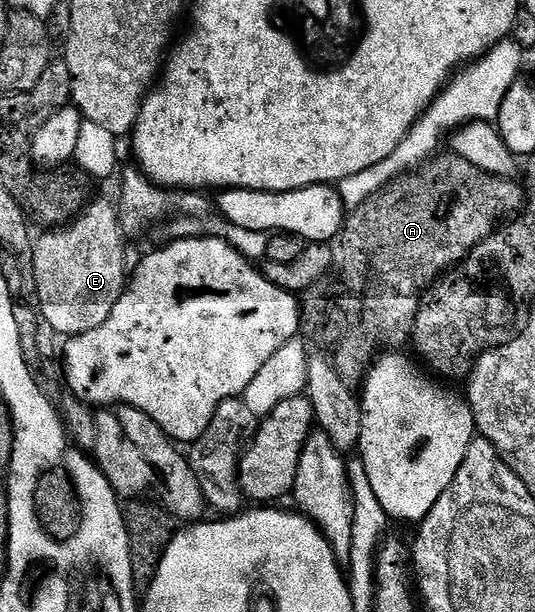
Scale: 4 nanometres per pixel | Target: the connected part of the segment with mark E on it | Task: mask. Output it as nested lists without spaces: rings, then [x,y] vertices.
[[[97,197],[93,203],[91,200],[71,223],[45,231],[48,232],[41,239],[39,236],[35,240],[32,249],[34,299],[43,322],[47,326],[49,323],[58,334],[64,335],[63,337],[81,335],[90,329],[98,329],[98,325],[102,325],[102,321],[110,317],[110,309],[118,305],[120,295],[126,286],[123,267],[126,235],[121,228],[121,216],[118,214],[117,204],[103,197]]]

